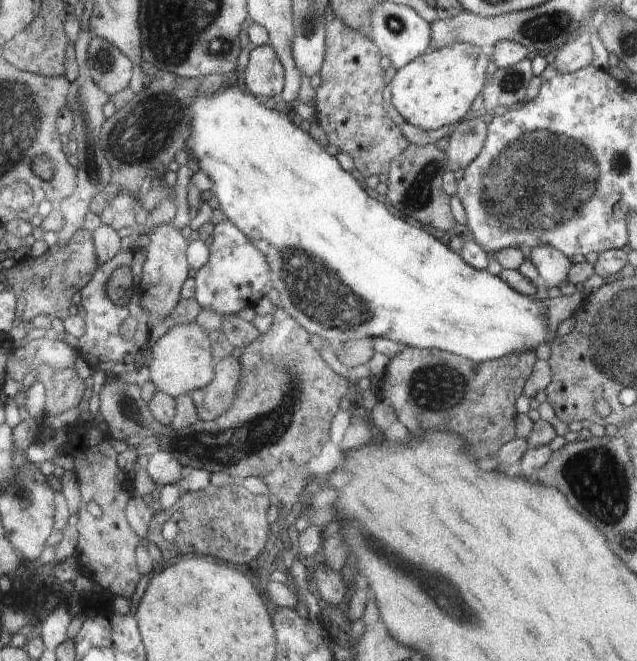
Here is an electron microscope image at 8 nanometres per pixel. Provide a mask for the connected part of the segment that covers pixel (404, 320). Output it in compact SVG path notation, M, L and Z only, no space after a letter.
M232 83L220 92L201 93L192 100L190 104L192 126L190 126L190 138L188 138L186 148L193 158L198 160L199 170L203 170L204 174L210 178L212 194L218 200L219 210L224 214L224 220L230 220L232 224L236 224L244 232L244 236L247 236L266 258L270 266L272 286L280 294L280 307L292 315L300 326L321 334L331 343L343 344L346 340L384 337L420 349L446 350L450 354L472 358L472 362L498 360L498 358L507 357L508 354L522 352L522 350L526 352L535 350L546 343L548 340L547 308L540 299L533 300L529 296L520 294L519 291L512 290L504 279L490 274L487 270L476 270L471 264L464 262L461 255L444 246L440 239L434 238L432 234L424 232L418 226L404 222L402 217L394 216L382 202L370 198L352 173L342 170L338 160L330 156L322 144L318 144L308 132L300 130L297 125L294 126L288 117L288 114L277 108L272 110L266 108L260 102L260 98L256 98L256 95L250 94L247 90L239 90Z

